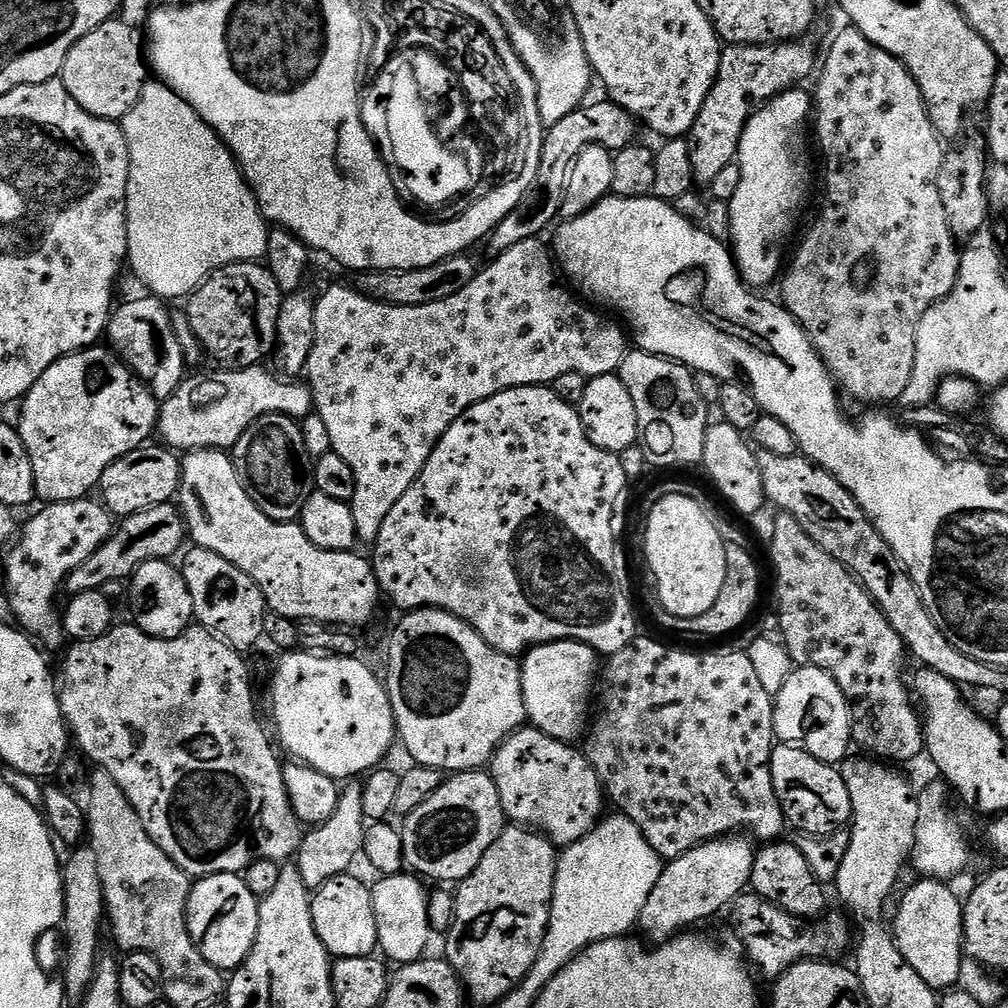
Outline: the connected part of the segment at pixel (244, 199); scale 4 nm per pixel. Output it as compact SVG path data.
M149 82L145 84L138 102L126 114L122 121L122 127L126 134L126 146L130 154L130 178L128 179L128 259L130 272L137 276L145 284L151 295L165 301L173 302L181 296L187 298L208 279L212 273L218 271L227 264L246 264L249 262L260 262L266 254L266 242L270 225L260 212L260 204L256 200L256 193L245 182L244 174L240 165L232 156L231 150L225 146L224 140L216 133L210 125L199 116L190 106L190 102L183 100L177 92L169 88L163 82Z

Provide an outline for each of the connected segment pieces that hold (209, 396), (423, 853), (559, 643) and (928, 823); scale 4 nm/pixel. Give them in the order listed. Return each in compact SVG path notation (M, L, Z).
M257 366L235 370L216 370L220 372L212 372L209 376L189 375L180 383L178 390L174 390L170 399L160 404L160 419L156 421L156 432L164 439L161 441L173 450L181 450L180 448L184 448L183 450L201 448L231 450L238 442L240 435L258 418L273 414L293 418L313 415L312 389L307 383L296 378L285 378L283 375L275 376L266 369L267 367Z
M477 770L449 775L444 785L410 813L403 824L405 865L421 877L459 882L475 870L482 862L482 854L502 835L506 817L498 786L494 786L487 771Z
M556 640L553 644L538 644L528 649L520 666L520 677L531 727L550 734L555 740L576 742L581 739L590 724L590 705L598 680L596 660L598 653L577 640Z
M942 780L930 783L922 792L917 793L918 818L916 820L915 840L912 845L910 864L918 872L917 875L927 879L942 881L964 871L970 864L972 850L966 838L966 832L957 816L948 806L950 790Z

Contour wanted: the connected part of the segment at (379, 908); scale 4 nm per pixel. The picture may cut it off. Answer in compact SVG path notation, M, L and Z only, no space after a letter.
M412 874L381 875L377 880L377 884L373 883L371 889L379 951L384 951L383 955L389 961L392 959L393 965L412 964L427 953L424 951L428 948L428 939L434 936L428 917L429 889L424 889L419 884L421 881Z

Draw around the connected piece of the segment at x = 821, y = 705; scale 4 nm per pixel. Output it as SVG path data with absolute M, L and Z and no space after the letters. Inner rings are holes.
M801 665L786 680L774 698L774 726L781 743L801 746L819 761L836 766L844 762L852 748L850 702L825 671Z

